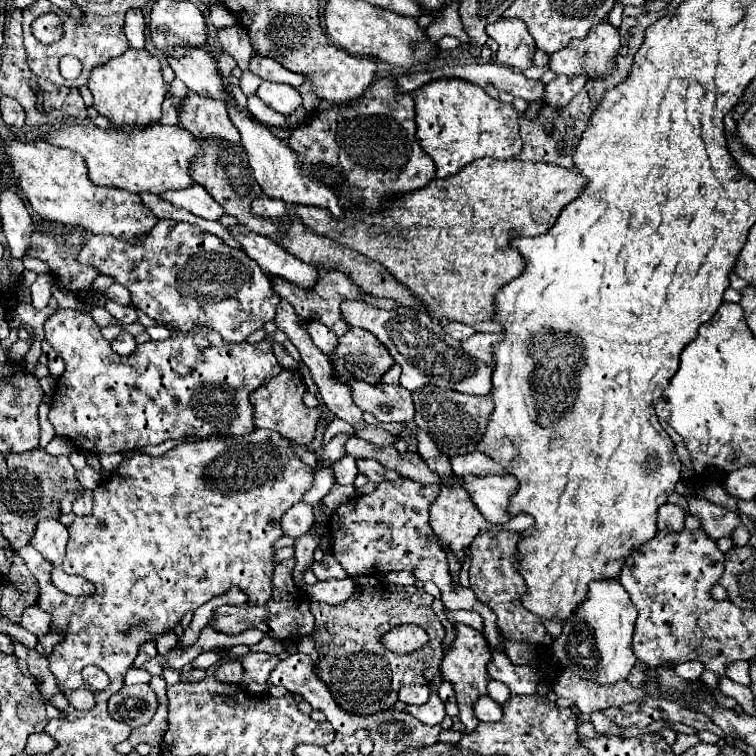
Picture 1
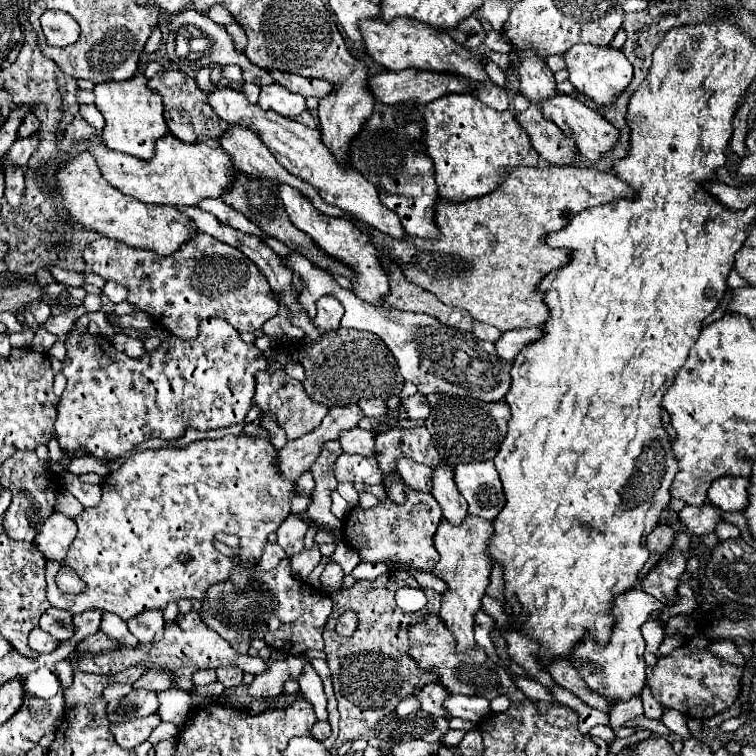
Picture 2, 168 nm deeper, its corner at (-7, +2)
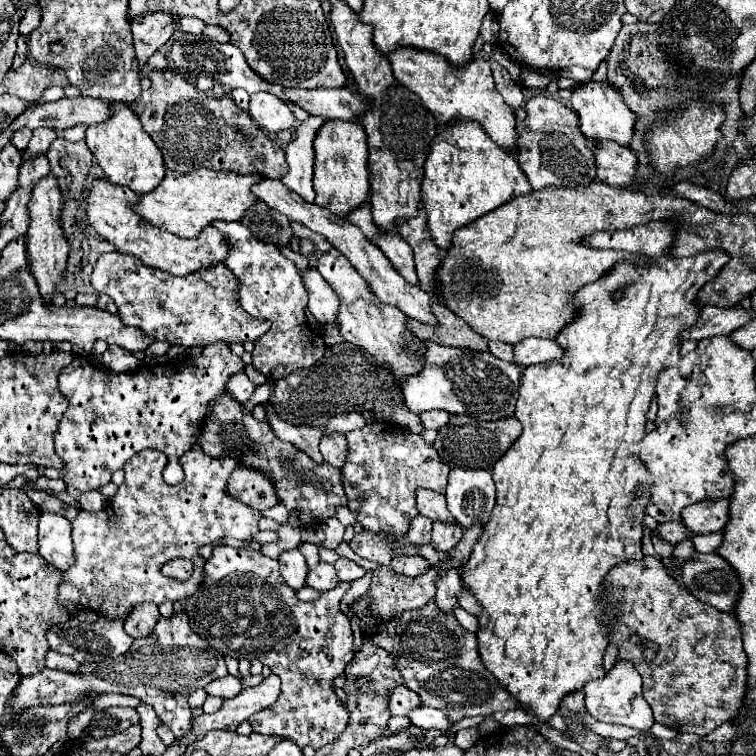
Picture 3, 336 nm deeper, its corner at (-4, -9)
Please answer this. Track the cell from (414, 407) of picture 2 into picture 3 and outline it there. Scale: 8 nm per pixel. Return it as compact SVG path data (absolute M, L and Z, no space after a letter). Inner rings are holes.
M428 410L428 412L420 414L420 420L422 420L424 428L434 428L436 430L450 420L450 414L444 412L444 410Z

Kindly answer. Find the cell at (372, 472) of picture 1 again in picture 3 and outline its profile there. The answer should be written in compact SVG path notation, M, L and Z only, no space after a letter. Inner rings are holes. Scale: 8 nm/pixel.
M224 394L216 402L216 408L212 408L212 416L208 416L208 424L204 424L204 432L200 432L198 444L210 456L236 456L236 460L240 460L240 466L258 468L272 476L278 488L280 502L290 512L300 510L304 524L310 524L310 516L324 522L326 518L334 516L334 508L338 504L348 504L342 486L342 474L338 468L332 468L330 464L312 464L312 460L304 456L304 452L288 442L278 440L268 422L260 422L252 414L244 412L242 404L238 404L238 400L230 394Z

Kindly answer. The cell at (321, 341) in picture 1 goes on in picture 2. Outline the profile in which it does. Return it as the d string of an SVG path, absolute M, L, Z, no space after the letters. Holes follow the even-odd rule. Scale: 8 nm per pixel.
M325 295L317 301L317 317L315 317L317 327L321 327L323 331L335 331L339 329L341 317L343 317L343 305L339 299Z

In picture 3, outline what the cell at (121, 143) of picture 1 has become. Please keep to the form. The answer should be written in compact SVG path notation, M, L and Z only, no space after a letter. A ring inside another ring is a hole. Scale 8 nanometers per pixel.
M196 168L190 174L180 174L176 170L166 170L164 180L146 194L140 194L138 202L132 208L152 226L168 230L182 238L198 236L202 228L206 228L212 220L240 220L250 204L256 202L256 196L250 192L252 184L256 184L262 176L258 174L236 174L212 168Z

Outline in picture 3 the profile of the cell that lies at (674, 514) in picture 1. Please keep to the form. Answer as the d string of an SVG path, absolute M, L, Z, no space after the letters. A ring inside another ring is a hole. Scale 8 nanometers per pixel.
M644 556L642 560L626 560L616 564L608 572L606 584L610 586L606 598L608 602L622 602L622 612L616 622L610 622L610 642L618 644L618 658L630 660L638 674L642 676L644 698L654 712L654 720L676 732L692 732L698 736L710 734L716 726L730 718L736 718L740 704L746 694L746 654L742 648L742 626L730 612L716 610L700 600L696 600L686 588L666 574L660 558ZM630 636L642 636L642 640L652 640L658 644L654 660L646 662L640 644L628 642Z

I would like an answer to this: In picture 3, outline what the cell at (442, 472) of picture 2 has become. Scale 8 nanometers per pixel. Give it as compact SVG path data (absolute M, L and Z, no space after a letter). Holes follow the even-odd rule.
M434 522L434 530L432 530L432 546L436 550L448 552L452 550L460 540L462 540L462 526L458 522Z

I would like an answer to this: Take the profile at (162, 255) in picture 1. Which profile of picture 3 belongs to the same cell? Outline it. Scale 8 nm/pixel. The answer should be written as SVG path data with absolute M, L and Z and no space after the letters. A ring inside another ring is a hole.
M106 252L98 258L98 262L94 264L92 270L92 286L98 294L108 294L116 306L118 306L118 316L124 320L124 324L128 326L136 326L144 332L148 332L148 336L162 340L162 342L170 342L170 344L182 344L186 348L200 348L212 342L238 342L244 344L248 340L256 340L262 334L266 334L270 330L270 320L258 320L252 318L250 314L244 312L244 308L240 306L238 300L238 288L240 288L240 280L236 280L234 272L230 272L226 268L226 264L214 264L210 268L202 268L198 272L186 274L186 276L172 276L170 272L156 272L154 268L148 268L144 264L140 264L140 260L136 260L136 256L124 256L120 252Z

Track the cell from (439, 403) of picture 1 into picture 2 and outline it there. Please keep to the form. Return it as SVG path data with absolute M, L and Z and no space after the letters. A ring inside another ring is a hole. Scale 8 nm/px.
M443 393L429 395L429 405L437 415L429 415L425 427L433 437L433 445L441 457L449 461L451 467L459 463L473 463L473 461L489 461L497 455L503 437L507 435L507 421L511 417L511 409L505 401L497 403L483 403L473 397L451 397Z

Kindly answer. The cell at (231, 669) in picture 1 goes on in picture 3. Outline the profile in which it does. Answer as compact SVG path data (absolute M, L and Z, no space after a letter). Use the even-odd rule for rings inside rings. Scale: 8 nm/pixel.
M226 676L226 678L218 678L212 684L208 684L204 688L208 694L212 696L220 696L220 698L232 698L242 690L242 682L234 676Z

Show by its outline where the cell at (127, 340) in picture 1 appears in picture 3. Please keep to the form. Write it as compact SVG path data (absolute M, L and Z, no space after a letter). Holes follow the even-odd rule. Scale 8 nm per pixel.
M108 346L108 350L102 354L102 362L112 372L134 372L140 366L140 360L136 360L132 352L120 346Z

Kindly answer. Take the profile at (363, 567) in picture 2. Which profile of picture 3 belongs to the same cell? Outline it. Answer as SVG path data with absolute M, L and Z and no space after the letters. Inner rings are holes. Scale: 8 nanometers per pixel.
M214 546L212 556L206 560L206 578L200 588L188 598L186 614L190 616L190 628L208 640L212 648L224 656L260 660L282 680L282 692L276 704L248 718L254 732L286 736L296 746L312 746L314 750L334 742L348 724L348 712L336 698L332 680L344 672L344 666L354 656L354 634L350 630L348 618L340 612L338 604L342 596L350 590L350 582L338 582L338 586L322 594L314 602L302 602L278 572L278 560L264 556L262 552L250 548Z

